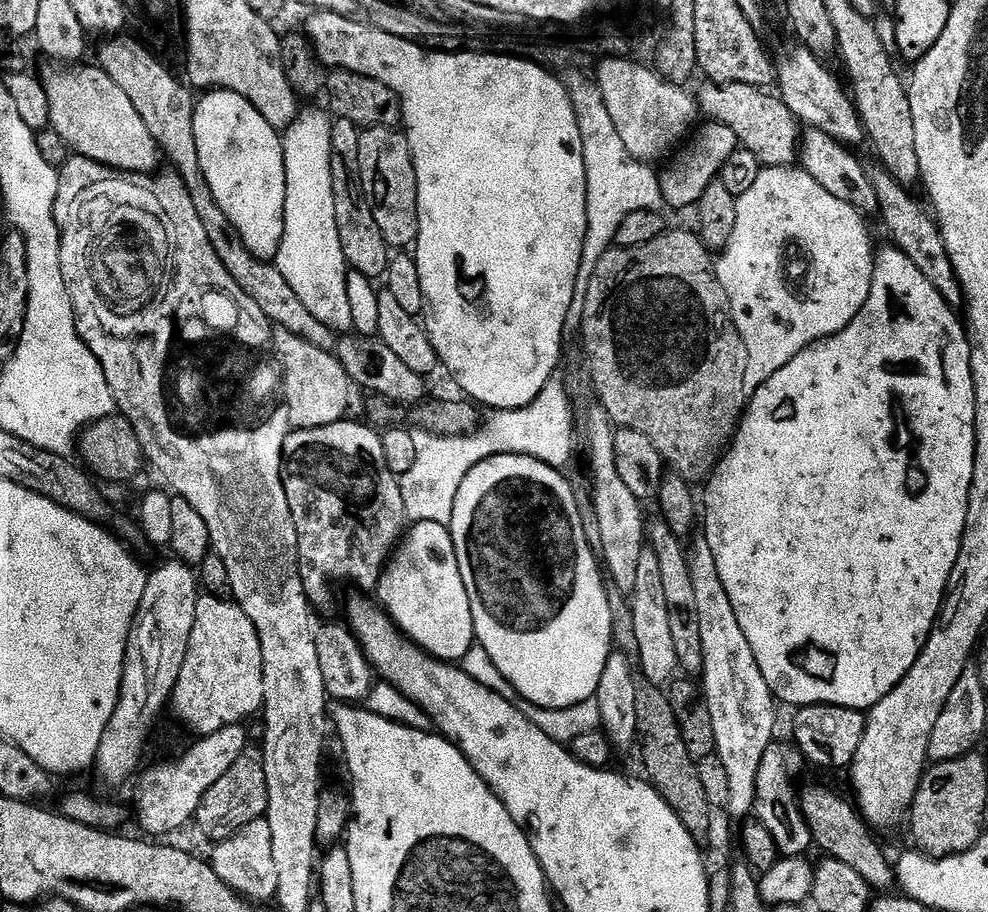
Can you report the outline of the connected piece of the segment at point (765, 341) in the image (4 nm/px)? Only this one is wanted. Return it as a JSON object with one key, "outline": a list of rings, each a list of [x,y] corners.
{"outline":[[[800,166],[759,169],[752,185],[739,193],[738,222],[734,222],[734,234],[722,249],[716,265],[722,286],[732,307],[732,320],[746,342],[748,365],[746,366],[746,390],[754,393],[790,358],[815,340],[825,340],[844,327],[859,312],[872,289],[877,249],[872,249],[872,236],[860,209],[838,198]]]}

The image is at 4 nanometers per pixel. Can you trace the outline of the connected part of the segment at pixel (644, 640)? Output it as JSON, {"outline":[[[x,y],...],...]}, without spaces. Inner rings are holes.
{"outline":[[[645,550],[642,559],[638,561],[638,582],[630,593],[630,605],[634,614],[634,638],[637,642],[634,652],[638,657],[639,671],[647,683],[667,685],[677,675],[678,665],[673,631],[670,630],[670,610],[666,604],[666,589],[662,582],[662,569],[658,560],[652,560],[651,550]]]}

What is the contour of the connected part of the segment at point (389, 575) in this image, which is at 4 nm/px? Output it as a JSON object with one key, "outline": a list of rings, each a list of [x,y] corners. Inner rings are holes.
{"outline":[[[429,520],[413,523],[399,541],[390,563],[380,576],[379,592],[379,603],[393,620],[402,622],[404,635],[437,659],[460,662],[460,659],[471,650],[472,644],[474,648],[477,643],[470,594],[466,590],[466,582],[460,569],[460,555],[456,553],[456,543],[452,540],[449,525]]]}

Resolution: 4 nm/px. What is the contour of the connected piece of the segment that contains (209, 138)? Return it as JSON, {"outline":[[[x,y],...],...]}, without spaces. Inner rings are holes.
{"outline":[[[208,90],[203,93],[196,101],[196,113],[194,114],[194,142],[198,142],[198,160],[202,162],[204,171],[202,180],[209,192],[217,209],[224,211],[224,216],[230,223],[236,227],[238,235],[244,239],[244,248],[251,250],[255,256],[261,260],[271,261],[280,249],[282,234],[284,233],[284,211],[286,210],[286,162],[284,161],[284,142],[281,133],[270,122],[266,120],[263,114],[242,94],[229,90]]]}

